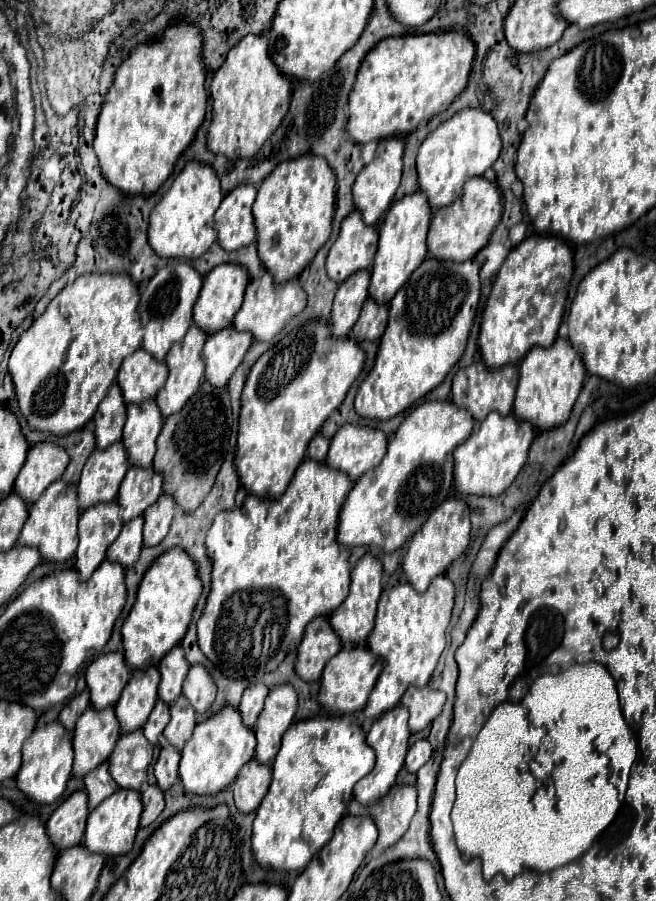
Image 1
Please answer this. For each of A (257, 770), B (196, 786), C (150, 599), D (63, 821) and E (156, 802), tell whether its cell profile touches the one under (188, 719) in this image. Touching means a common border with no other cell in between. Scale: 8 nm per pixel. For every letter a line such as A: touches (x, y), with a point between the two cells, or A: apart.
A: apart
B: touches (189, 738)
C: apart
D: apart
E: apart

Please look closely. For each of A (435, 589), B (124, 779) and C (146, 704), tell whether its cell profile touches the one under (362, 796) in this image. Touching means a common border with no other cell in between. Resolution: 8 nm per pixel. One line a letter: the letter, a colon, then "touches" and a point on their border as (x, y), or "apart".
A: touches (386, 711)
B: apart
C: apart

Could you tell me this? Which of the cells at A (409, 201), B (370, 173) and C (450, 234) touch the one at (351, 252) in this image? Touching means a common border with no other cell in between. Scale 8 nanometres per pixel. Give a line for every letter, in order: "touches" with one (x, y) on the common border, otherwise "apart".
A: touches (376, 248)
B: touches (363, 218)
C: apart

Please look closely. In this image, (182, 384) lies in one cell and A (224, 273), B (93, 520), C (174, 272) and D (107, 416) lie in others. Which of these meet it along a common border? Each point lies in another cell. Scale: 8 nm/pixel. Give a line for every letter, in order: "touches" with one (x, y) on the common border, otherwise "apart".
A: touches (201, 328)
B: apart
C: touches (178, 341)
D: apart

